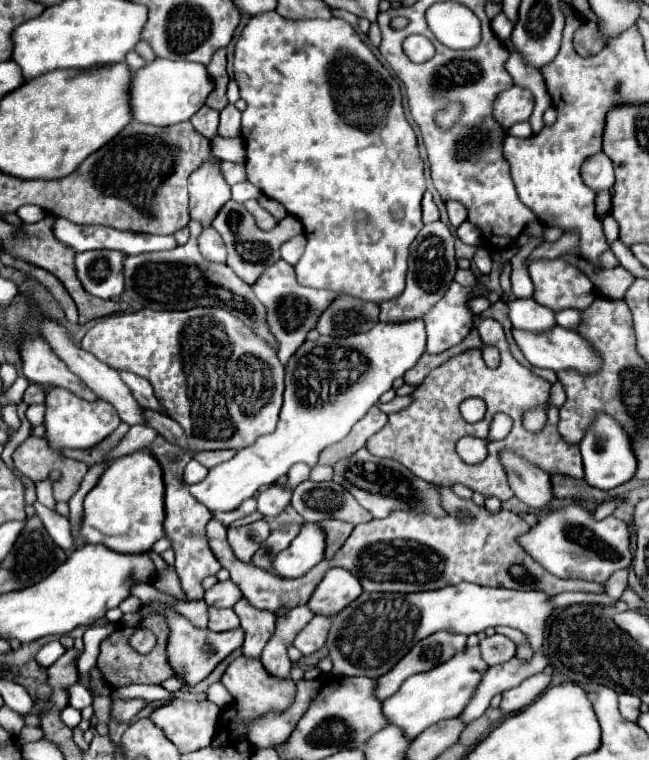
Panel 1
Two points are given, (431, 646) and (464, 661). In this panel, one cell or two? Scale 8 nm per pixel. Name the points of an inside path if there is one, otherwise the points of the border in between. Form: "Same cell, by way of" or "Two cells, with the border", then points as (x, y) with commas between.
Two cells, with the border (398, 690), (401, 684), (407, 678), (413, 676), (413, 674), (428, 672), (441, 664), (445, 664), (455, 654), (463, 652), (466, 647)

